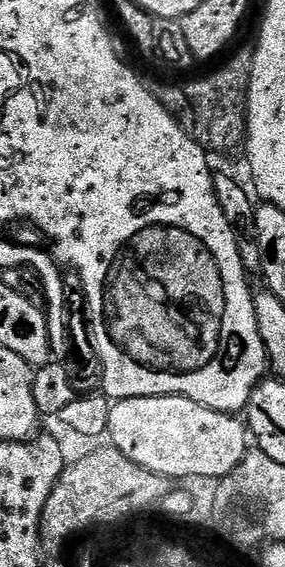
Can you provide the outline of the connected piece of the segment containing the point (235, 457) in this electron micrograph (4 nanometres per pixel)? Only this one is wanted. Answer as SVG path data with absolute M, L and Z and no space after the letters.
M182 395L118 399L109 408L107 439L113 442L110 443L112 450L123 453L123 457L135 461L135 465L151 473L159 473L174 481L187 477L211 477L222 480L239 466L246 451L251 447L246 424L237 419L240 418L236 414L225 415L221 411L207 409L195 401L184 399Z

